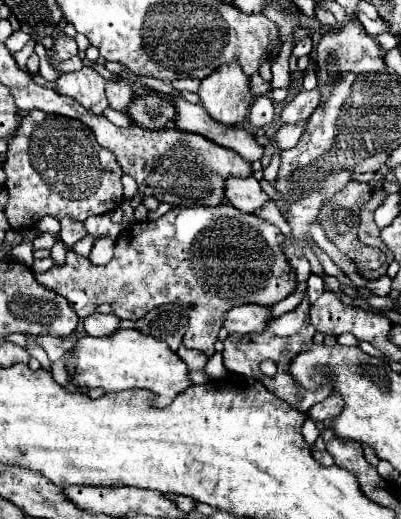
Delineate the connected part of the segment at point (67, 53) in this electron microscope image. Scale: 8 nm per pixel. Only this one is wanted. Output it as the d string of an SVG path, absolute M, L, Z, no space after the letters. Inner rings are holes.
M61 34L55 38L55 44L50 50L50 60L67 60L71 56L77 56L79 50L77 50L77 44L73 38Z

